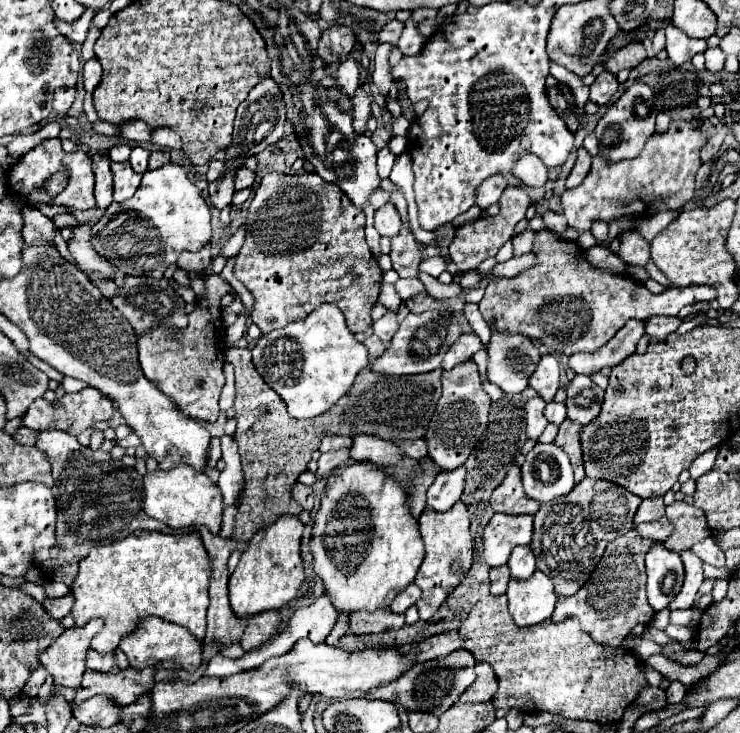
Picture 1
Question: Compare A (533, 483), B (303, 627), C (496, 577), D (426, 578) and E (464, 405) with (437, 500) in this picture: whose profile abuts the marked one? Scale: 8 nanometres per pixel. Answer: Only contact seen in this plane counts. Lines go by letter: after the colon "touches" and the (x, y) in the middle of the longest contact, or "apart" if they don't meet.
A: apart
B: apart
C: apart
D: touches (445, 510)
E: touches (453, 469)

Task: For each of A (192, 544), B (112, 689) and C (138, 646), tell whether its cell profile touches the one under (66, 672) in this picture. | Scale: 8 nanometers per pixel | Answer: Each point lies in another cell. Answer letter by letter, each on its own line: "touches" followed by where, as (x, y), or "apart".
A: touches (97, 632)
B: touches (81, 679)
C: apart

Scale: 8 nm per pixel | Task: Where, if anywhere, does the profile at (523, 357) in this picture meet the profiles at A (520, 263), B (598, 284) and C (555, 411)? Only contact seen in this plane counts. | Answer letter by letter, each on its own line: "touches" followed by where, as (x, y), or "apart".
A: apart
B: touches (506, 332)
C: apart

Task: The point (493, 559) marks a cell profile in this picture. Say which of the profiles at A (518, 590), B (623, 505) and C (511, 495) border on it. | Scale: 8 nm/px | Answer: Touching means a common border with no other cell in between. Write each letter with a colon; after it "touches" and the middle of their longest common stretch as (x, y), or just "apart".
A: apart
B: touches (532, 529)
C: touches (514, 514)

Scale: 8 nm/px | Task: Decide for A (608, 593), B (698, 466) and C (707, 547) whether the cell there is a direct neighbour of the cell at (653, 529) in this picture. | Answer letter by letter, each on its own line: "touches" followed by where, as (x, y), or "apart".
A: touches (642, 537)
B: apart
C: apart

